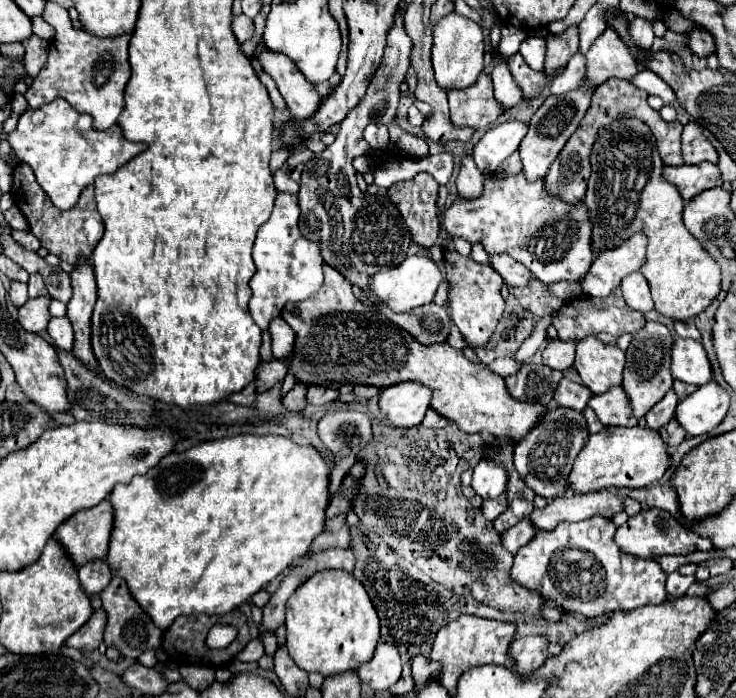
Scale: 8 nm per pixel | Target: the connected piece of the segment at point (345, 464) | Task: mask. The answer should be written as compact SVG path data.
M330 411L320 419L318 435L336 455L330 483L342 485L344 473L354 465L356 453L372 439L370 419L360 411Z

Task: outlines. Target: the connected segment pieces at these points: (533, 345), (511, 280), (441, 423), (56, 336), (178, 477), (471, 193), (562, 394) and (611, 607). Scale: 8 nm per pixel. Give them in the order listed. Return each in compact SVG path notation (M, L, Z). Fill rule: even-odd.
M556 311L544 315L542 321L536 323L532 335L530 335L522 345L520 345L520 348L515 355L516 361L519 361L520 363L525 362L531 358L540 347L542 347L542 343L544 343L544 339L546 339L546 331L548 331L548 327L552 325L552 317L554 317L554 315L556 315Z
M500 253L496 257L490 255L490 267L502 275L506 285L512 285L512 287L524 287L532 279L532 273L528 269L524 269L524 265L520 265L518 261L514 261L512 257L508 257L504 253Z
M428 409L428 413L424 415L422 425L424 427L430 427L430 429L444 429L448 425L448 421L440 413L436 413L434 409Z
M56 317L56 319L50 319L48 321L48 335L52 337L54 345L64 349L64 351L70 351L72 349L72 343L74 343L74 331L72 331L72 325L70 325L70 319L68 317Z
M236 435L218 441L204 441L198 443L182 453L168 453L160 461L160 465L152 467L144 477L134 477L130 483L114 485L110 493L110 503L114 509L114 525L110 533L110 547L108 547L108 567L112 569L114 577L124 577L132 597L136 603L152 617L158 629L168 629L176 617L180 615L224 615L244 601L248 601L254 593L264 589L274 577L278 577L294 559L304 557L308 553L314 537L324 529L324 515L328 507L328 465L320 457L314 447L302 447L290 441L288 437L280 435Z
M470 155L462 159L462 167L460 167L456 185L458 185L458 195L464 199L476 199L484 191L484 175L480 173L480 169L476 167Z
M566 377L560 379L560 383L554 391L554 401L558 405L572 407L572 409L578 409L578 411L582 411L586 407L590 397L592 397L592 391L586 385L578 385L578 383L574 383Z
M600 515L576 523L562 521L554 531L538 531L534 539L514 555L510 577L522 587L540 593L544 599L556 601L560 609L588 619L666 601L666 573L660 563L622 553L612 541L614 531L616 525L612 519Z

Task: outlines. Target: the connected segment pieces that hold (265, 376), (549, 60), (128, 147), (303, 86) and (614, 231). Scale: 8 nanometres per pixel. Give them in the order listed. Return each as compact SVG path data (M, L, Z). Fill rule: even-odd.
M280 359L272 363L260 363L256 369L256 379L262 379L266 383L266 389L270 389L276 381L284 379L284 363Z
M570 27L560 35L550 35L546 43L548 49L546 49L544 71L546 75L552 77L566 67L566 63L574 53L578 53L578 27Z
M64 99L42 105L36 111L26 109L18 127L8 135L8 141L18 159L32 167L36 181L58 209L72 209L82 189L92 185L98 175L120 169L148 147L144 143L130 143L118 125L112 125L106 131L96 131L92 127L92 117L72 109Z
M256 45L254 55L262 69L276 81L292 117L306 119L320 107L322 97L314 91L314 85L300 73L300 69L296 69L294 61L282 53L272 53L266 45Z
M632 117L616 119L614 125L604 129L602 133L598 133L598 141L592 145L592 153L590 153L590 167L592 167L592 173L588 179L584 205L588 207L588 219L592 221L594 253L600 253L606 249L616 249L618 245L622 245L622 237L628 239L634 233L642 231L648 237L648 245L646 245L646 263L641 267L640 272L652 289L652 299L654 299L656 311L668 319L692 321L718 295L720 267L710 257L710 253L704 251L700 241L696 241L684 227L684 223L682 223L684 199L680 199L680 191L662 177L664 163L658 155L656 139L652 137L652 131L648 131L648 125L644 125L640 119L632 119ZM628 209L636 209L636 215L630 225L628 225Z

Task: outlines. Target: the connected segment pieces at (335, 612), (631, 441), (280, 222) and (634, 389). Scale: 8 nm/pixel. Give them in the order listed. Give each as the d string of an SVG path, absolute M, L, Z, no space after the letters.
M328 569L316 573L288 599L286 631L286 647L296 665L306 673L332 677L356 671L372 659L380 639L380 619L358 579L350 573Z
M606 427L588 437L586 447L578 453L572 473L568 475L568 489L576 495L602 491L608 487L642 489L662 479L670 467L666 445L658 431L648 427Z
M278 193L274 211L270 219L258 229L254 241L254 263L256 275L250 279L252 299L250 313L260 329L268 329L272 317L280 315L286 303L298 303L314 295L322 285L322 265L324 259L316 243L304 239L298 231L298 197L288 193Z
M648 321L644 329L640 329L628 351L626 351L626 365L624 365L624 379L622 387L628 395L632 413L636 419L642 419L666 393L672 389L672 375L670 375L670 349L672 349L672 333L656 321Z

